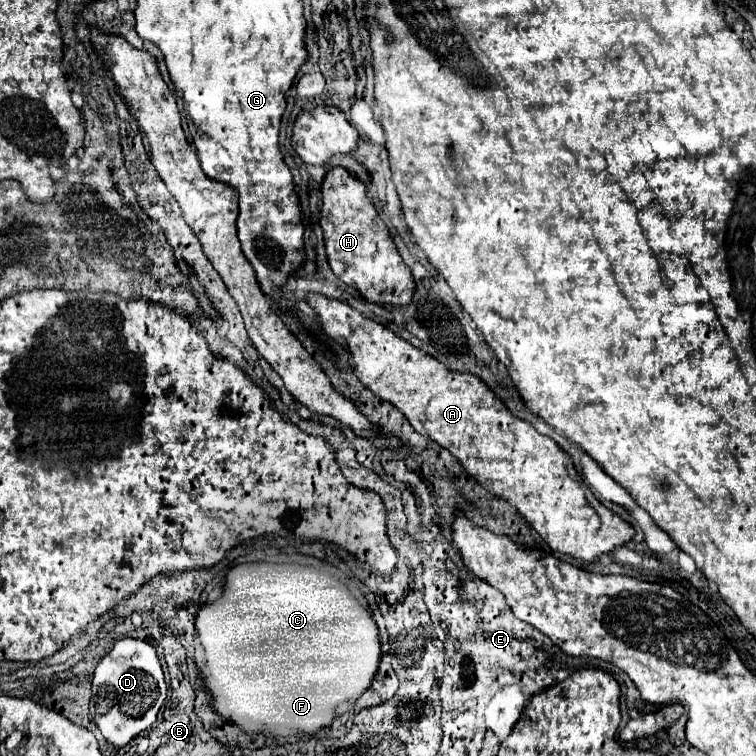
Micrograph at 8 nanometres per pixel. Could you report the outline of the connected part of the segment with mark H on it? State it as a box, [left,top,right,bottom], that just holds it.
[320,166,416,306]

